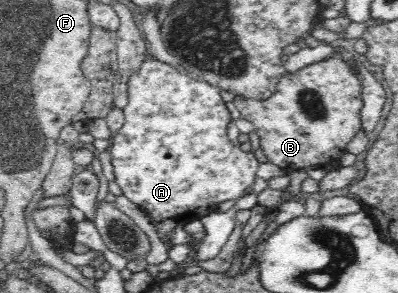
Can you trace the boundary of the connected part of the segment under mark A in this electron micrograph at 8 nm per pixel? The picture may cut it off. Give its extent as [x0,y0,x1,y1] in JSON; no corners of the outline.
[110,57,258,254]

